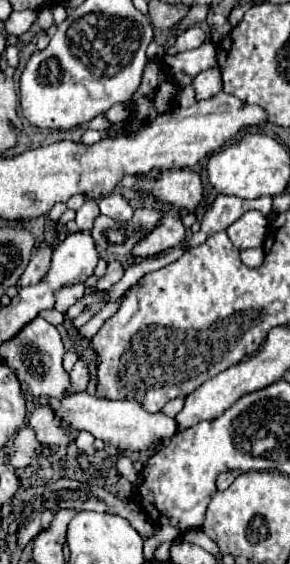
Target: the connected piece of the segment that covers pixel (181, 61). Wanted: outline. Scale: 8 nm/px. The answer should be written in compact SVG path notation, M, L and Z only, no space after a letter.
M205 42L195 50L187 50L179 54L165 54L163 62L169 68L169 72L173 74L185 72L191 78L195 78L197 74L217 66L217 54L215 54L215 46L211 42Z

